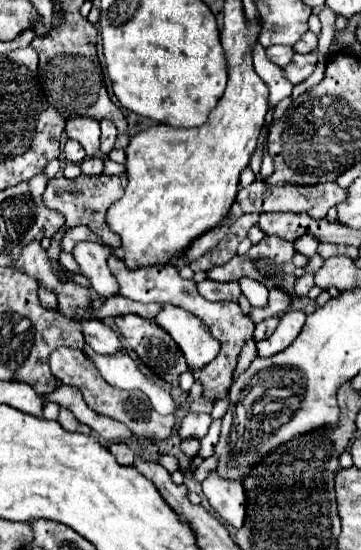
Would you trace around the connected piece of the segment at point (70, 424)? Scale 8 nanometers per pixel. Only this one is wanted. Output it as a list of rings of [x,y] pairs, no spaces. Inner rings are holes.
[[[60,408],[60,418],[58,418],[58,422],[62,424],[62,428],[66,428],[66,430],[70,430],[70,432],[84,432],[84,434],[90,432],[88,426],[76,422],[74,414],[72,414],[70,410],[64,410],[64,408]]]

